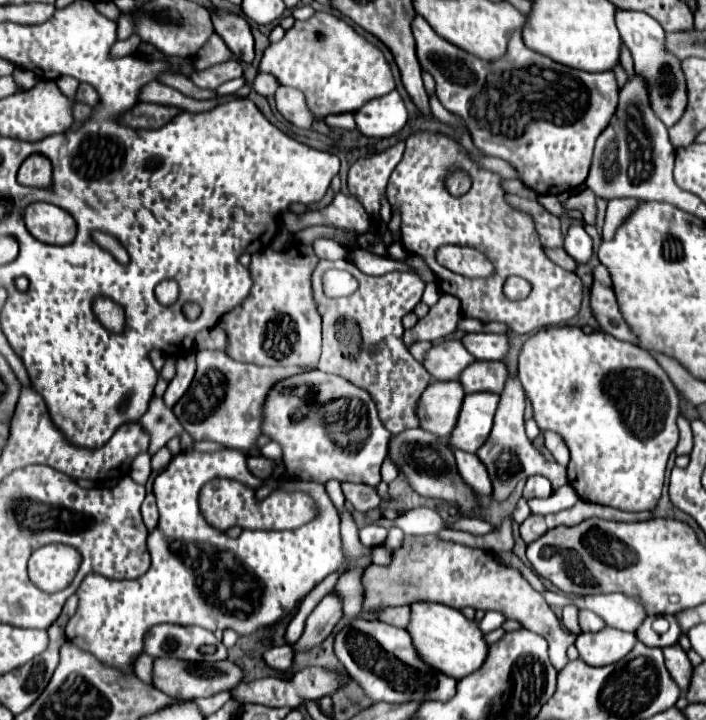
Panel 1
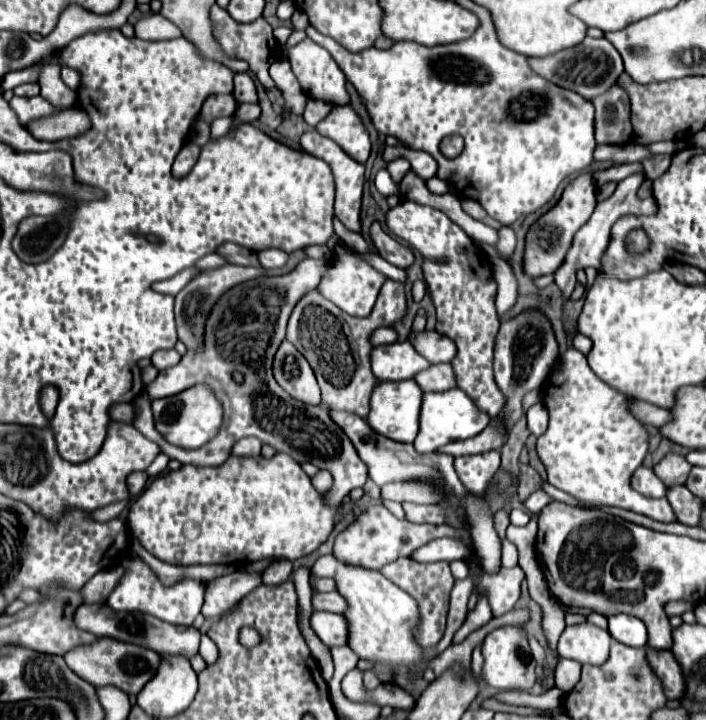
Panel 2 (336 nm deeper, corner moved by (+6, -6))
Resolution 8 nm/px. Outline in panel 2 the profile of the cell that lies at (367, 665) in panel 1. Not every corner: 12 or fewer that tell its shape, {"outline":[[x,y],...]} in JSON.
{"outline":[[315,611],[311,627],[327,647],[349,641],[343,615]]}

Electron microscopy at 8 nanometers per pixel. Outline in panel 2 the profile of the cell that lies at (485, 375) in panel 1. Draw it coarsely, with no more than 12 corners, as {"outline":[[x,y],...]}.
{"outline":[[449,363],[419,373],[415,381],[423,391],[449,391],[455,373]]}

